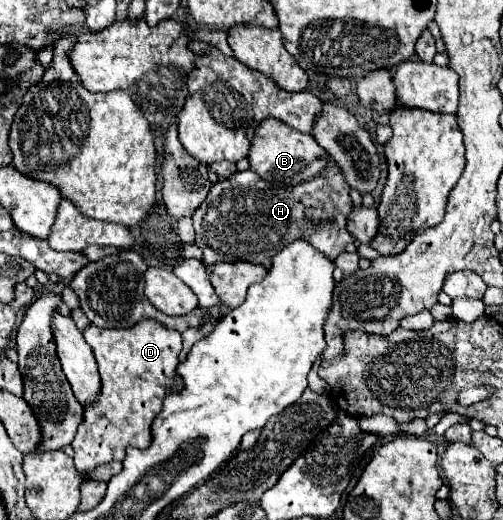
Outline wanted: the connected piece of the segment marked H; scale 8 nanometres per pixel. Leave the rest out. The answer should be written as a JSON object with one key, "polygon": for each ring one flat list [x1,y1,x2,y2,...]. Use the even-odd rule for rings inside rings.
{"polygon":[[330,159,320,177,294,187,276,189,250,169,236,173,230,179,218,181,212,185,206,201,194,213,192,221,196,231,196,245,204,251,206,265,220,261,250,261,270,269,270,259,274,253,298,237,306,237,310,245,334,261,340,253,344,253,346,245,354,241,346,229,350,207,350,185,346,183,336,161],[318,223,320,227,316,227],[304,225,310,229,308,233,302,231]]}

